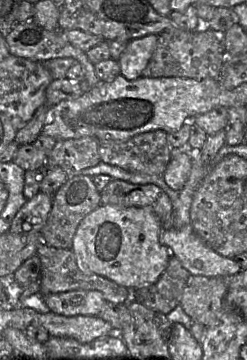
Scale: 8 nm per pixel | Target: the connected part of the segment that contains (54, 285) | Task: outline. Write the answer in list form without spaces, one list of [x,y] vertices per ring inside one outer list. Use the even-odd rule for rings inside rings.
[[[42,243],[36,252],[41,262],[40,292],[45,297],[48,294],[56,294],[71,290],[96,290],[100,291],[109,303],[128,303],[131,299],[131,291],[114,281],[103,276],[87,275],[78,268],[75,255],[71,249],[55,248]]]

